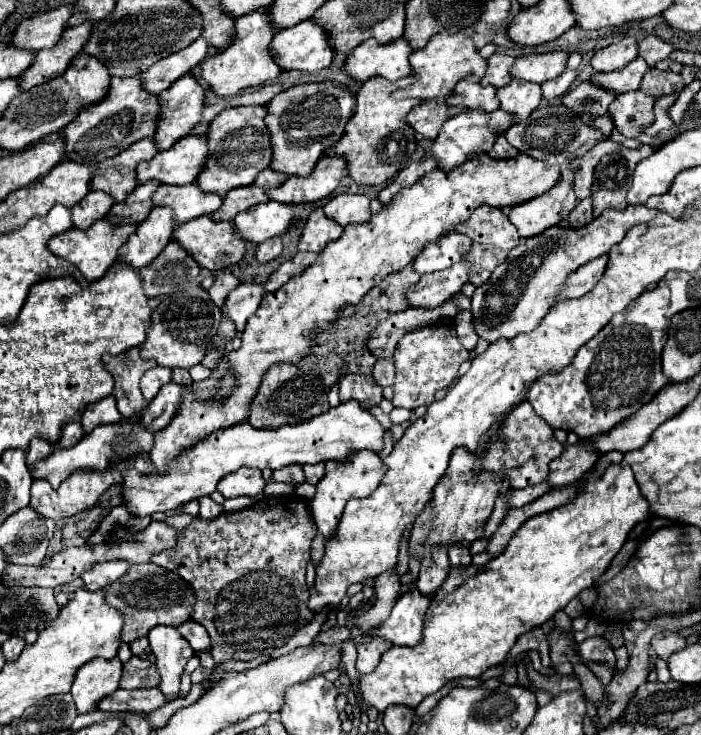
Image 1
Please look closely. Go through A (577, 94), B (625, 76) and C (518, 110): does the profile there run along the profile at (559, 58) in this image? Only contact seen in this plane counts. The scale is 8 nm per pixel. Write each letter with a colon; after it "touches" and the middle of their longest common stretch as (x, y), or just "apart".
A: apart
B: apart
C: touches (527, 81)

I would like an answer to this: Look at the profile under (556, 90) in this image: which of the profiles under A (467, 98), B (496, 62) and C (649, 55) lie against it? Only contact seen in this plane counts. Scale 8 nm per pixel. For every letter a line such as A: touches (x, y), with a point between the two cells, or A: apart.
A: apart
B: apart
C: apart

